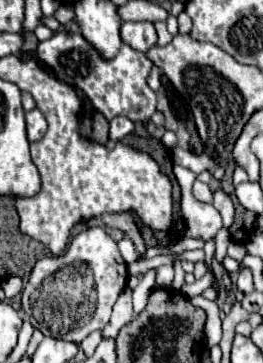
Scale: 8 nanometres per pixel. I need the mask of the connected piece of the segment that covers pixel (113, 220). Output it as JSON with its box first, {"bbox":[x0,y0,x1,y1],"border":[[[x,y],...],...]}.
{"bbox":[86,211,146,255],"border":[[[128,211],[126,213],[104,213],[104,215],[98,215],[98,217],[92,217],[86,223],[90,227],[92,225],[102,225],[102,223],[110,225],[110,227],[118,227],[122,233],[126,233],[134,241],[134,245],[136,245],[136,249],[138,249],[140,255],[146,253],[146,245],[142,241],[142,235],[140,235],[140,231],[138,231],[138,227],[134,223],[134,217]]]}

